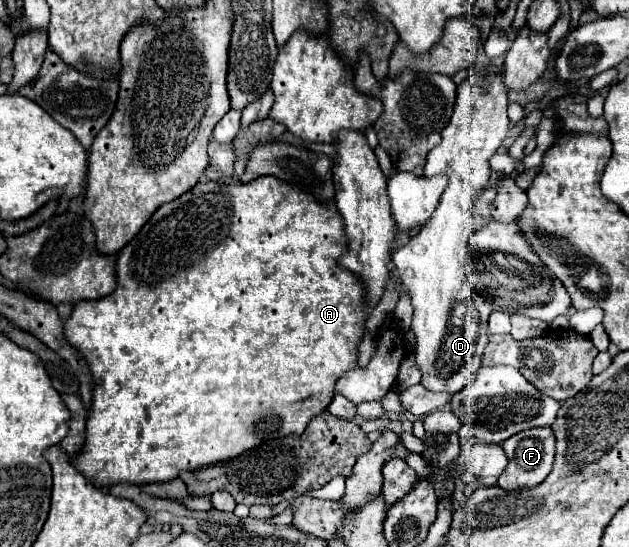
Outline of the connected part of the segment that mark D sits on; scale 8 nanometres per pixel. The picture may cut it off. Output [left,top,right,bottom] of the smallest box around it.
[393,77,509,393]

